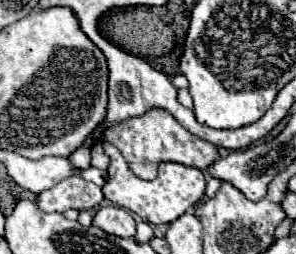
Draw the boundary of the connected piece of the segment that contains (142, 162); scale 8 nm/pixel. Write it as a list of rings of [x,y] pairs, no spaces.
[[[151,108],[151,112],[143,116],[135,116],[123,122],[117,122],[101,134],[101,138],[91,144],[91,166],[105,170],[109,166],[109,156],[103,152],[103,140],[111,142],[125,156],[131,172],[141,180],[155,180],[155,170],[161,162],[179,162],[183,166],[193,166],[197,170],[207,170],[219,156],[217,148],[201,138],[195,138],[187,132],[167,110]]]

